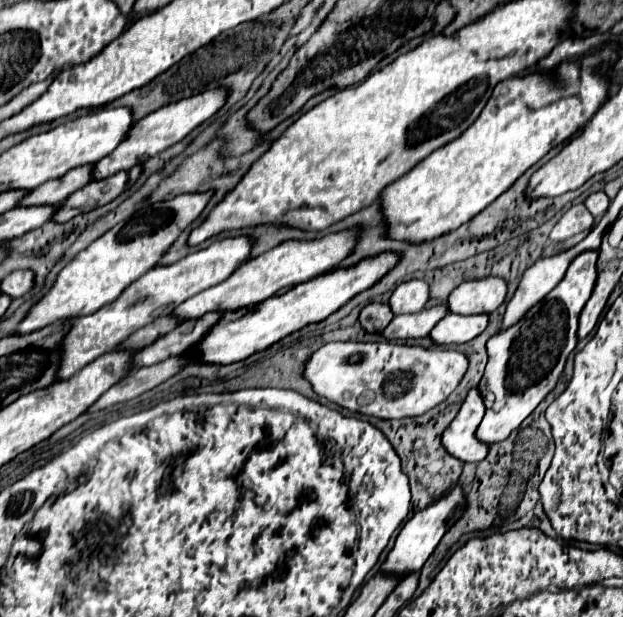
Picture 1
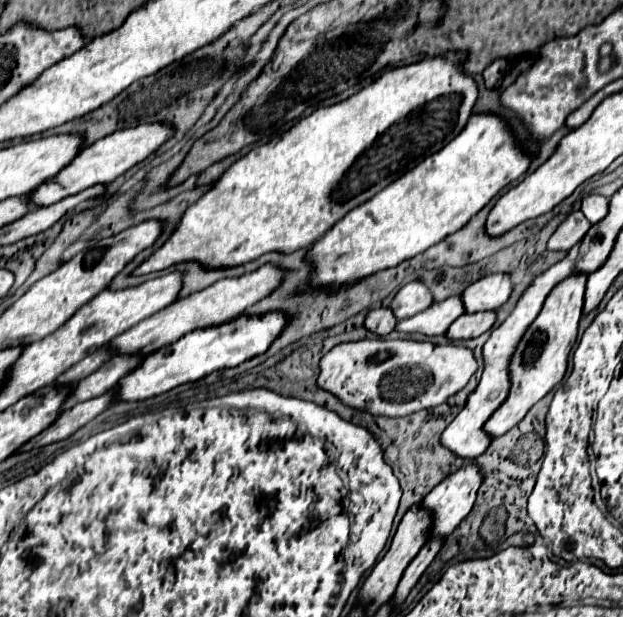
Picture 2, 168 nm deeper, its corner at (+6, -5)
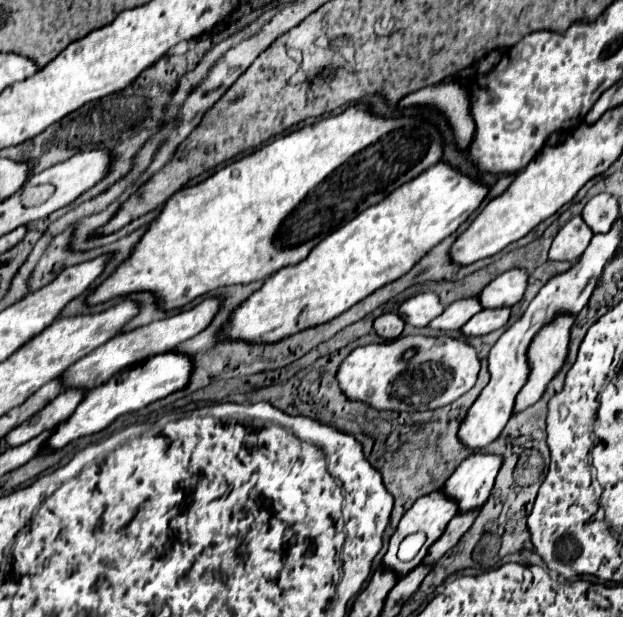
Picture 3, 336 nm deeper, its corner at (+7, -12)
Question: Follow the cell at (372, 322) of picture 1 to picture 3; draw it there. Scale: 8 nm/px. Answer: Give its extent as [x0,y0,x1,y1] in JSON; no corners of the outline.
[374,312,404,340]

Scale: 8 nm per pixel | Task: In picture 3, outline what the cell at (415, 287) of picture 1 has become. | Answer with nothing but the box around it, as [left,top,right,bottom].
[398,292,444,326]

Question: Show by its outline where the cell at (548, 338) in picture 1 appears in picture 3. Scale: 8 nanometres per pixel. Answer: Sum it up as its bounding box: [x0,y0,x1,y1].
[514,314,574,414]

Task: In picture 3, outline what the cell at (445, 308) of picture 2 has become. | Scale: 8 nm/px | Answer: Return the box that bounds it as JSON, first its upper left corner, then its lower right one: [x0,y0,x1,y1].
[430,298,482,332]

